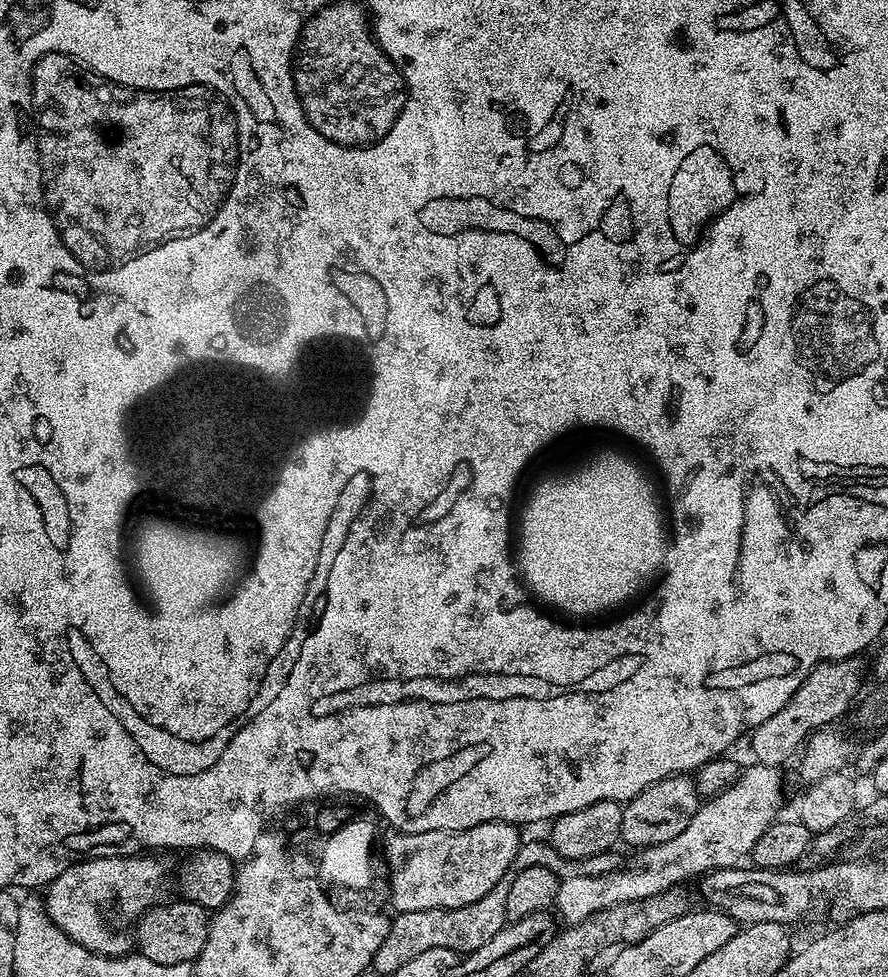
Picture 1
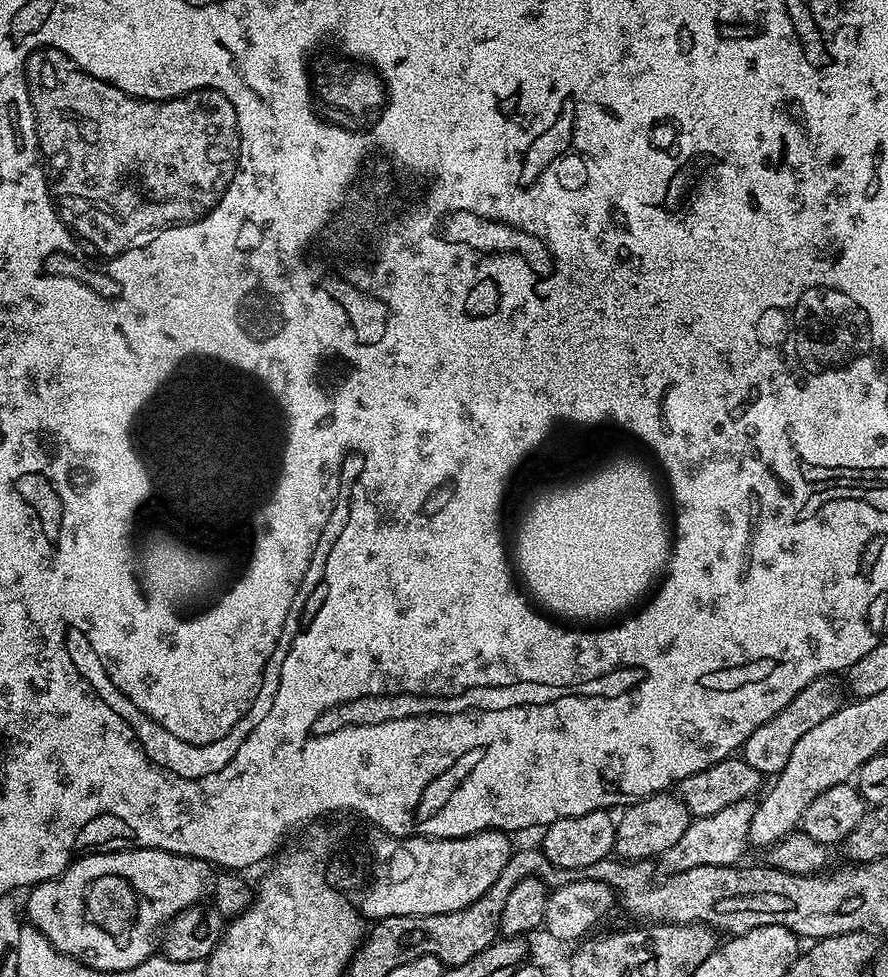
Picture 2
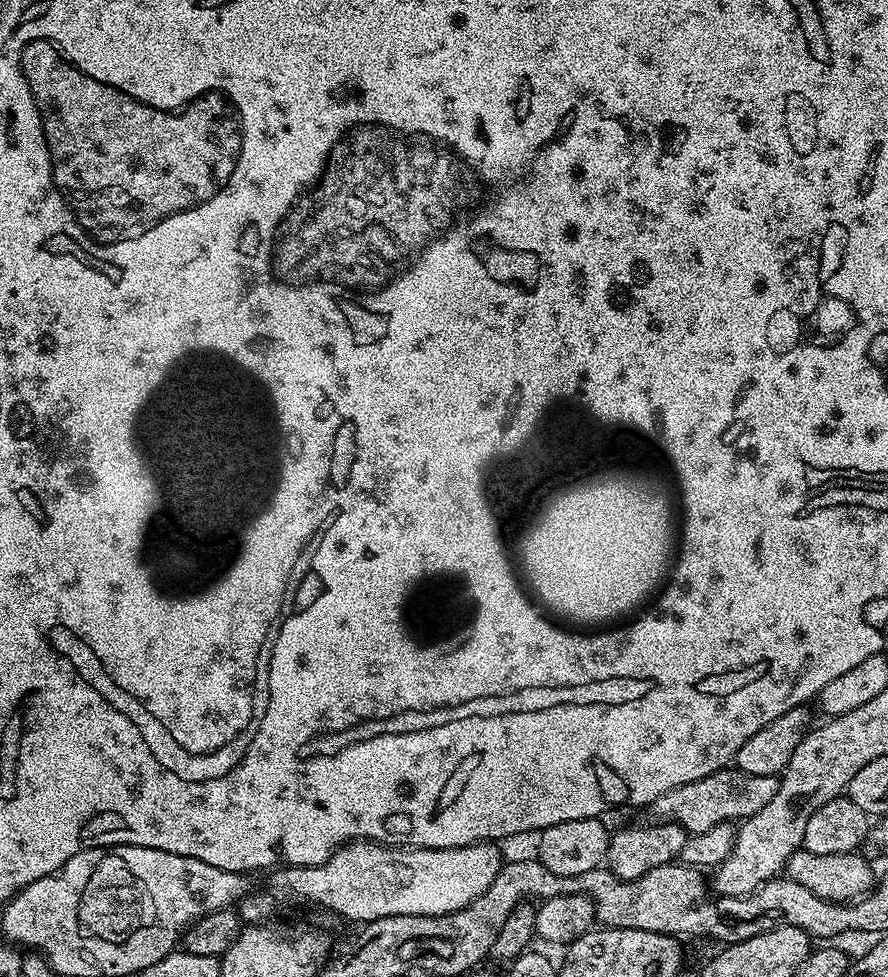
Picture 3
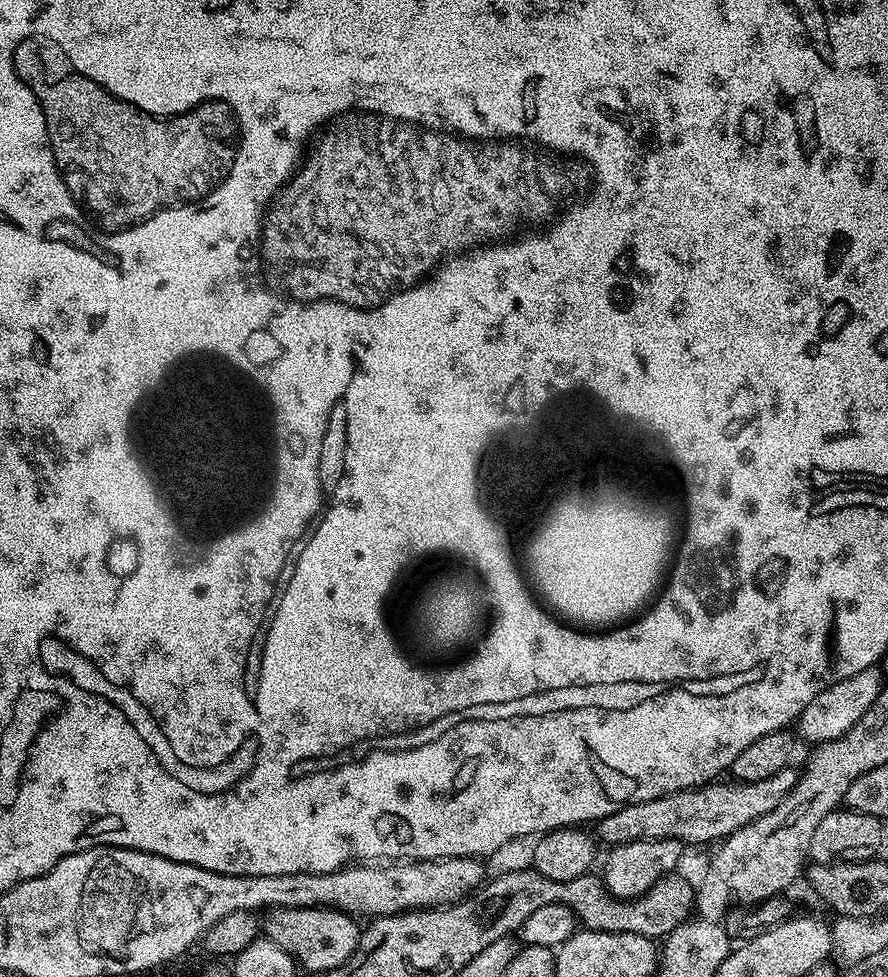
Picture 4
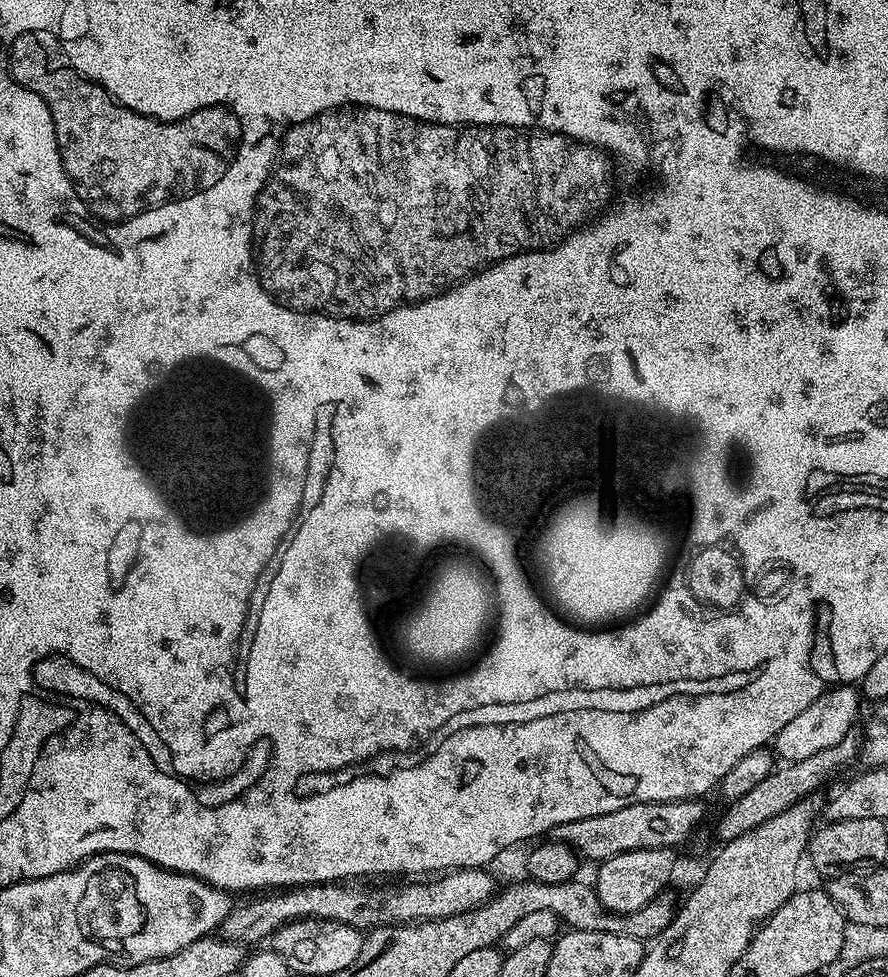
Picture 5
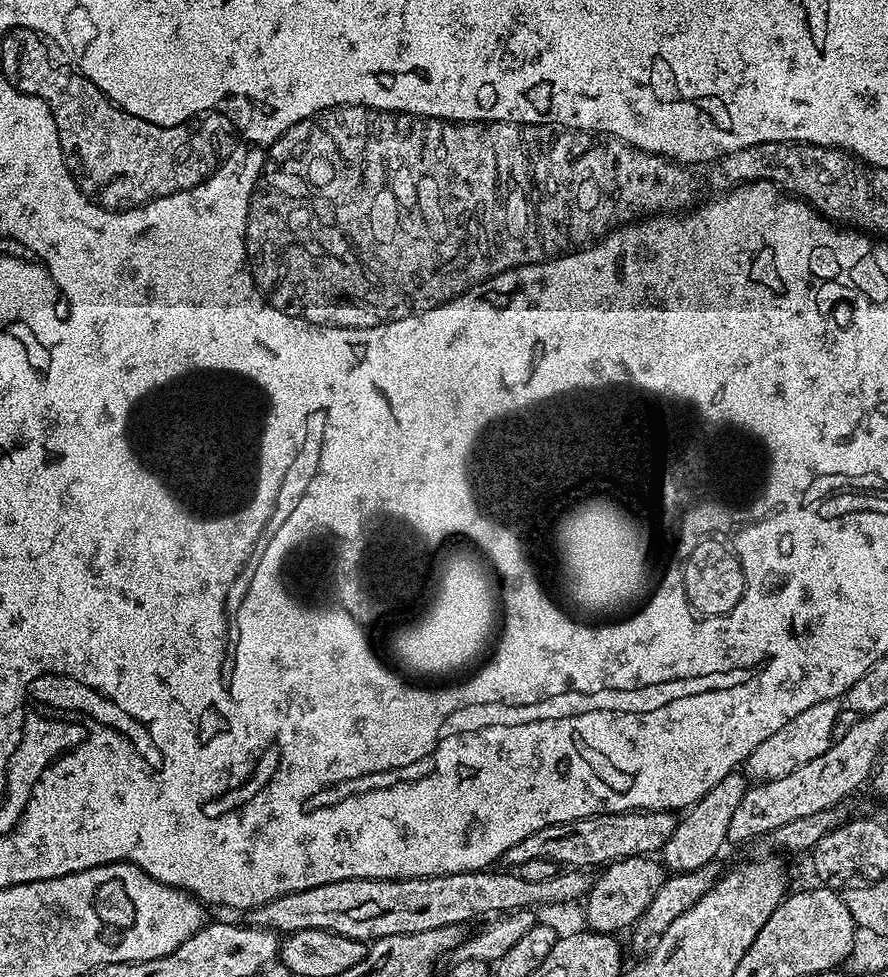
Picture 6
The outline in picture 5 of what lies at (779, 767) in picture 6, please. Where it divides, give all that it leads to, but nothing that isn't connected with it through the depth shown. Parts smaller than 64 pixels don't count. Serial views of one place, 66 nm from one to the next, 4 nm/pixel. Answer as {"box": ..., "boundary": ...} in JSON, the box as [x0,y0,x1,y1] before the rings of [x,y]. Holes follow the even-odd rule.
{"box":[774,684,862,762],"boundary":[[[838,684],[829,688],[814,698],[814,702],[810,702],[802,714],[797,714],[787,726],[782,726],[774,741],[775,755],[781,761],[791,762],[810,758],[810,754],[818,754],[818,750],[830,750],[830,746],[838,746],[838,742],[842,742],[842,738],[853,731],[852,723],[860,712],[860,700],[862,701],[862,692],[859,687]]]}

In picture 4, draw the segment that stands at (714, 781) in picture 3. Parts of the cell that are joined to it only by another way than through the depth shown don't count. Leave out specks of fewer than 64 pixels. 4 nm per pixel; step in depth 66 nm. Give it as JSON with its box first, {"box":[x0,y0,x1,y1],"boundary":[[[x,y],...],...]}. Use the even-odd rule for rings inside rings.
{"box":[595,766,798,846],"boundary":[[[789,766],[778,770],[778,774],[762,778],[762,782],[713,782],[666,794],[662,798],[627,804],[595,821],[595,839],[604,846],[639,840],[679,840],[685,846],[708,844],[711,840],[723,842],[730,834],[742,830],[742,826],[750,826],[754,818],[770,814],[770,810],[774,810],[774,806],[790,794],[798,779],[797,769],[794,768]]]}

